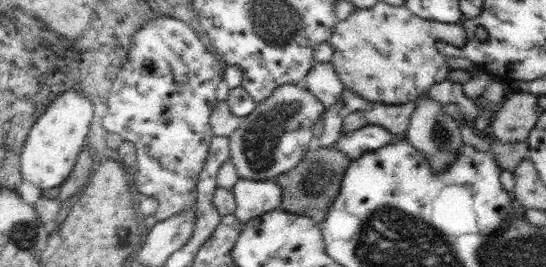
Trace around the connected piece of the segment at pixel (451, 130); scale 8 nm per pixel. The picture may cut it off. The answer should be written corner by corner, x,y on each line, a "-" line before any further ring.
429,95
420,97
419,105
413,111
407,132
405,133
406,140
416,150
426,155
436,173
444,170
444,168
448,168
448,166
452,166
458,152
462,151
464,145
458,121
453,119
449,113
445,113
443,106
443,103
439,103
439,101
429,97

